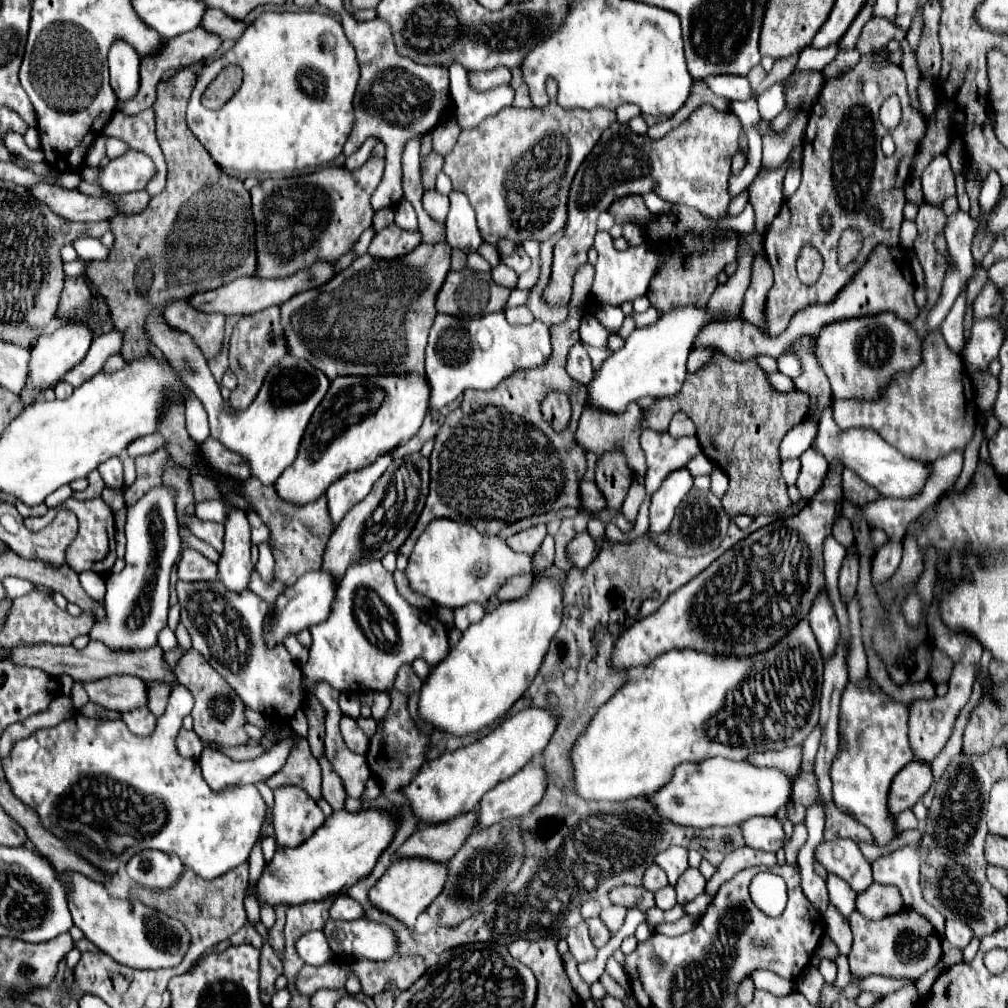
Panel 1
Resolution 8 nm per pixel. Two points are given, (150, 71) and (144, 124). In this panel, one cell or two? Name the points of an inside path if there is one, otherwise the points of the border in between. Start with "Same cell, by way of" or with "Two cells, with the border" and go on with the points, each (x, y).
Two cells, with the border (122, 111), (125, 114), (132, 116), (140, 114), (143, 110), (148, 110), (153, 107)

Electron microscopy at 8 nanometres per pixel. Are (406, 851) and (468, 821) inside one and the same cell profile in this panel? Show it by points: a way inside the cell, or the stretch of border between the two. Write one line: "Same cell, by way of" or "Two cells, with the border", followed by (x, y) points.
Same cell, by way of (423, 848)

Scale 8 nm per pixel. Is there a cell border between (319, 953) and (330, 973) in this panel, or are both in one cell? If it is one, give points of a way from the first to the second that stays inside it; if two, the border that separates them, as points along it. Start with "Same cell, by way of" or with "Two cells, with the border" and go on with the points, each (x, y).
Two cells, with the border (306, 965), (318, 967), (324, 966), (325, 964), (331, 962), (331, 960), (334, 960), (337, 956)

